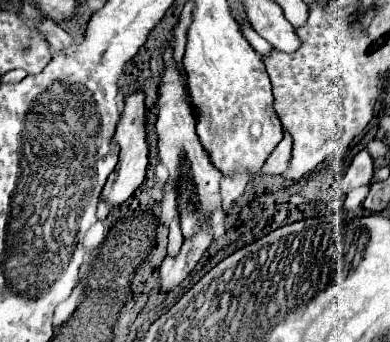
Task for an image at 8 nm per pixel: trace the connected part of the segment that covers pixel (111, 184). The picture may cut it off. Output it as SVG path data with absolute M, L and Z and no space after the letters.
M135 92L133 96L125 98L125 110L121 114L121 120L117 124L117 132L113 136L113 142L119 146L119 162L117 162L115 170L109 174L107 184L103 188L103 198L113 208L121 206L145 180L147 142L145 142L145 104L143 102L145 102L143 92Z

